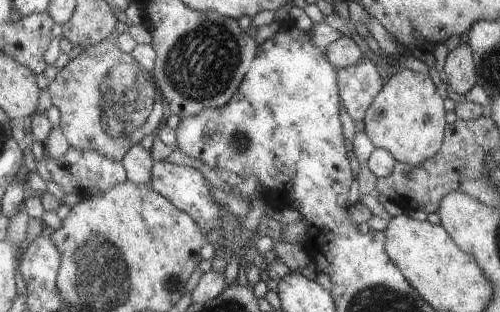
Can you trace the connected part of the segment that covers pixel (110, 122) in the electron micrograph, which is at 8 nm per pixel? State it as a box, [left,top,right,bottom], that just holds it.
[48,39,168,162]

